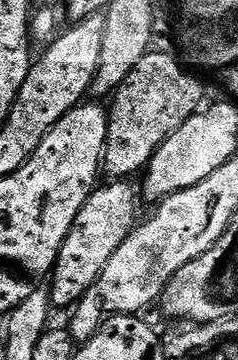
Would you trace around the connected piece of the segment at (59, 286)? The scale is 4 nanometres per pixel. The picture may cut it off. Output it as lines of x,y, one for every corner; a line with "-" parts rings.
127,179
104,183
92,189
82,210
78,210
78,218
74,218
74,226
70,226
70,234
66,234
62,242
56,266
50,273
53,309
68,310
80,303
86,290
94,286
98,274
106,270
106,262
110,262
114,250
126,242
138,223
136,203
141,203
142,196
137,185
135,188

